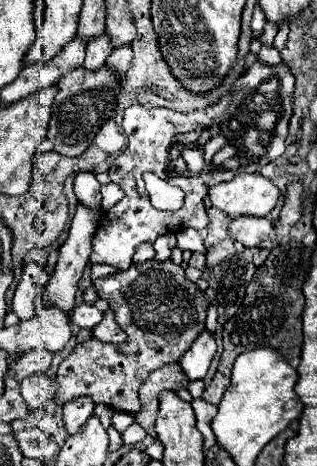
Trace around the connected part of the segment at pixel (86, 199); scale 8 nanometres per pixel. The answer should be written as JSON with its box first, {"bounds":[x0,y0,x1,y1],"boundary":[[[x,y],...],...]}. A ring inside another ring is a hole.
{"bounds":[73,172,101,210],"boundary":[[[93,172],[75,174],[73,192],[75,192],[79,204],[83,204],[85,208],[91,208],[91,210],[101,208],[101,192],[99,192],[99,188],[101,188],[101,184],[97,182]]]}

